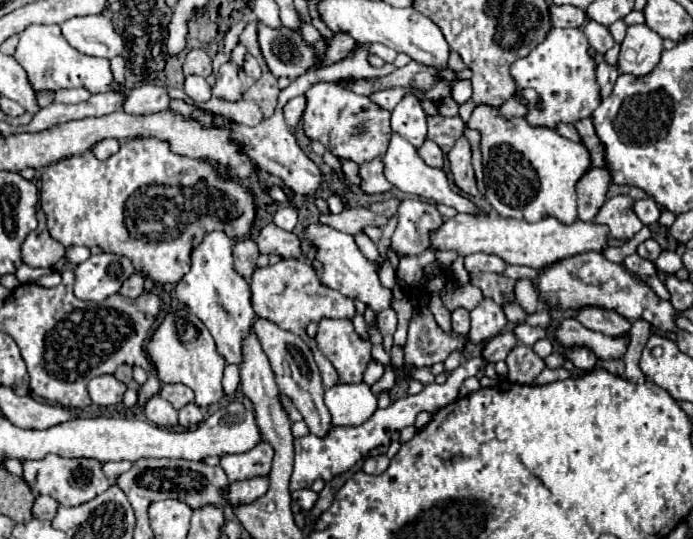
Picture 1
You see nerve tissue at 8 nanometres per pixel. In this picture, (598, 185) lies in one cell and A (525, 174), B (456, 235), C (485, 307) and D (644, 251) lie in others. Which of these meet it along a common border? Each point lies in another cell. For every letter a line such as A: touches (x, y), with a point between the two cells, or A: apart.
A: touches (576, 191)
B: touches (584, 221)
C: apart
D: apart

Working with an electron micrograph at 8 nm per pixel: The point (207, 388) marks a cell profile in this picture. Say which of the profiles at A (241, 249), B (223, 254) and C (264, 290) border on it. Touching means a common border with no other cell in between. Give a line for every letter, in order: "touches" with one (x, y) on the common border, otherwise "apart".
A: apart
B: touches (208, 330)
C: apart

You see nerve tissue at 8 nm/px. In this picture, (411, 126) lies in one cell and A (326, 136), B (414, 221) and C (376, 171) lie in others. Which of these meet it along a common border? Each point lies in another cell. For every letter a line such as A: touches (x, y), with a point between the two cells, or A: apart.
A: touches (389, 121)
B: apart
C: apart

